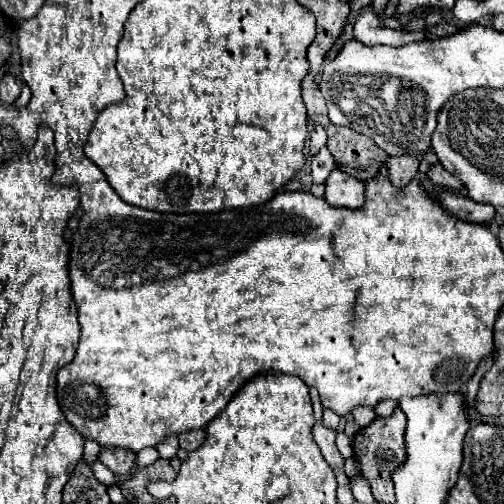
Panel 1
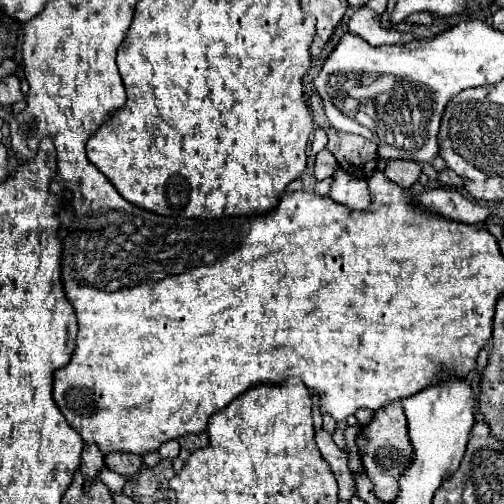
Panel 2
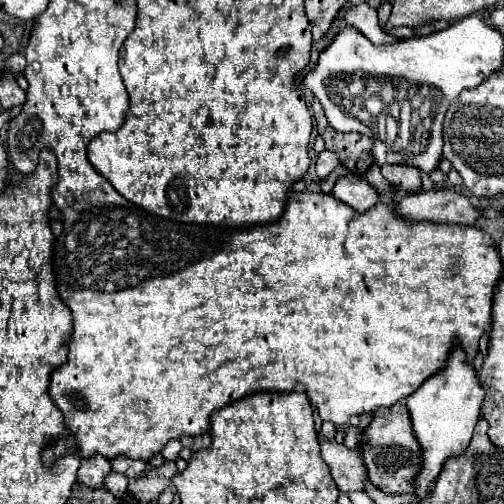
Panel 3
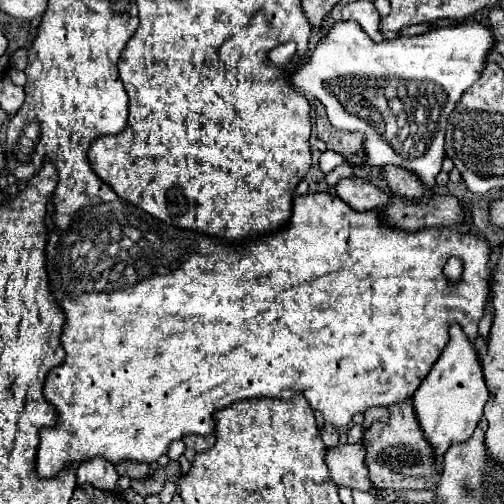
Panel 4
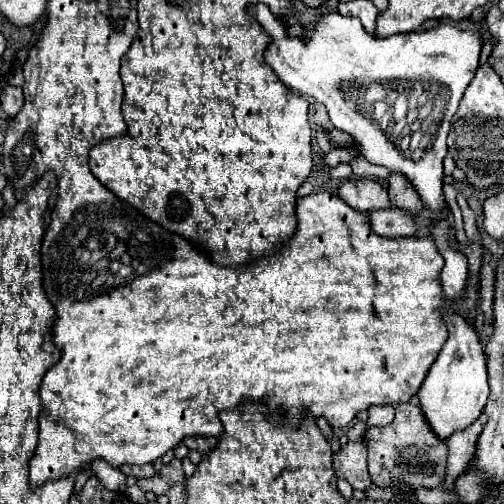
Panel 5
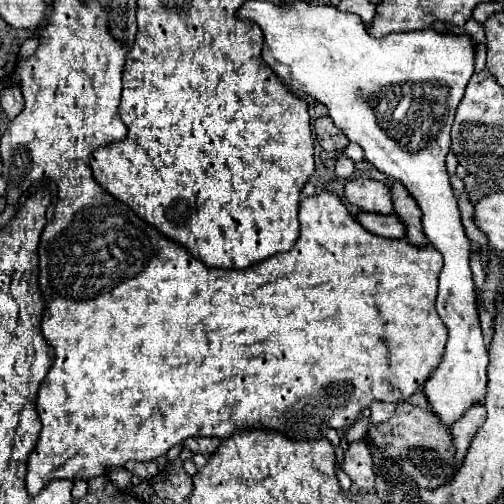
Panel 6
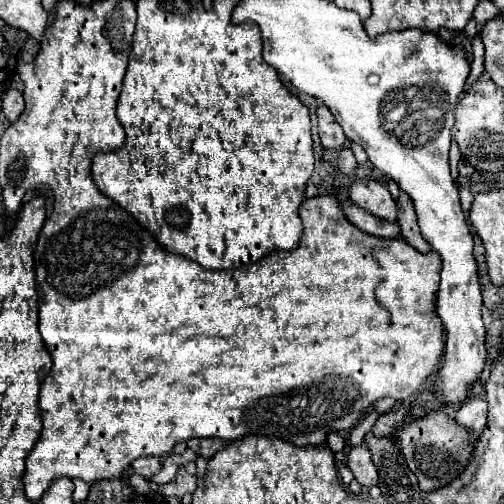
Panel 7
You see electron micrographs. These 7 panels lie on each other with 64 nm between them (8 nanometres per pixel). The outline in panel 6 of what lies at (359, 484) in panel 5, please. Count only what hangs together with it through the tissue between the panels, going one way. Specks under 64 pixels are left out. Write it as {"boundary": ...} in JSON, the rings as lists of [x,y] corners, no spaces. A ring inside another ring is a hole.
{"boundary":[[[364,440],[352,442],[348,446],[348,450],[344,452],[344,460],[340,464],[340,468],[350,476],[350,480],[358,486],[358,488],[374,488],[374,472],[372,472],[372,456],[370,450],[366,446]]]}

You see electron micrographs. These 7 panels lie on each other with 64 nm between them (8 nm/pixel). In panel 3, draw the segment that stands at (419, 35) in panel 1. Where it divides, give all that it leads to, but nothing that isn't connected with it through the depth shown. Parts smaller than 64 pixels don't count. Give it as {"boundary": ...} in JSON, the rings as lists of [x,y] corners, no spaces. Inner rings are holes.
{"boundary":[[[358,4],[346,10],[346,24],[362,32],[372,44],[390,44],[400,38],[384,32],[378,24],[378,12],[368,4]]]}

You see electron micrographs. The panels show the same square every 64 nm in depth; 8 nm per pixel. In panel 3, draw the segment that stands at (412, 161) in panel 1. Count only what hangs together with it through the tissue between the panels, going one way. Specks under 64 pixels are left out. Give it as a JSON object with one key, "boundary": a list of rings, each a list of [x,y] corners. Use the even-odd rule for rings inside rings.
{"boundary":[[[384,164],[382,176],[390,180],[396,188],[410,188],[410,192],[420,190],[420,170],[414,166],[402,166],[402,164]]]}

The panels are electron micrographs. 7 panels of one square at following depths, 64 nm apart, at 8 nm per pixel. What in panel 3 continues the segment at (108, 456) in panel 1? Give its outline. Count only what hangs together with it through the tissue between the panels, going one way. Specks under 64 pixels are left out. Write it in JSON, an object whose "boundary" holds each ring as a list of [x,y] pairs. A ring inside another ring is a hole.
{"boundary":[[[116,456],[110,464],[112,464],[112,470],[114,472],[124,474],[126,478],[142,476],[144,474],[144,468],[146,468],[146,462],[144,460],[134,460],[134,458],[128,458],[128,456]]]}

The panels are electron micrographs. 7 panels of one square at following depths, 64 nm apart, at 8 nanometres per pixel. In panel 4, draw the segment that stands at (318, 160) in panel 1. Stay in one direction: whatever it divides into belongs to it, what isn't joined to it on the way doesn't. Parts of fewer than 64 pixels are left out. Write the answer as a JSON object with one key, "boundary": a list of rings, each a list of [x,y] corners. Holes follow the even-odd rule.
{"boundary":[[[326,150],[326,152],[322,152],[322,156],[320,156],[320,170],[324,172],[324,174],[328,174],[328,172],[332,172],[336,166],[340,166],[340,164],[344,164],[344,158],[338,154],[338,152],[332,152],[332,150]]]}

